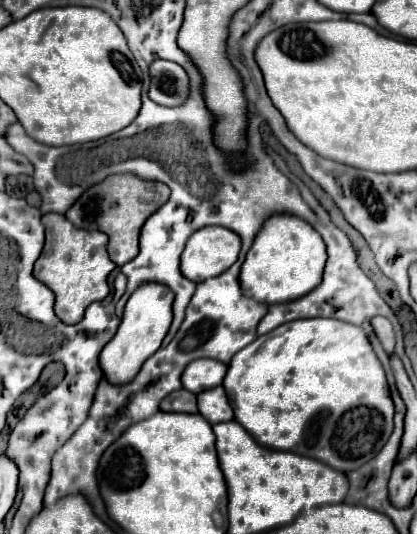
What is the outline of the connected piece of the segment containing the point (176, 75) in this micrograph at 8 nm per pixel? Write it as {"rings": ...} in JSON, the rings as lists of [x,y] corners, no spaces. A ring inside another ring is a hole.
{"rings":[[[155,60],[149,66],[149,74],[151,74],[149,98],[153,98],[153,102],[163,106],[179,106],[187,100],[189,78],[179,64]]]}

